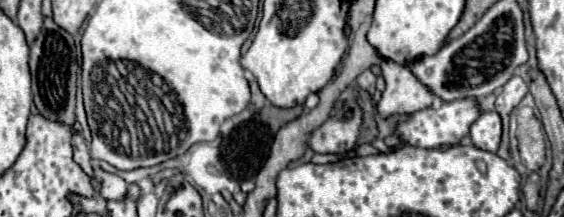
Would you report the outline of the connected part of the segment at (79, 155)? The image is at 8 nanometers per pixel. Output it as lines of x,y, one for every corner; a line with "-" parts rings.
74,133
74,143
72,145
74,145
74,161
84,169
86,175
92,177
94,175
94,165
92,165
92,157
90,157
90,151
88,151
84,139

